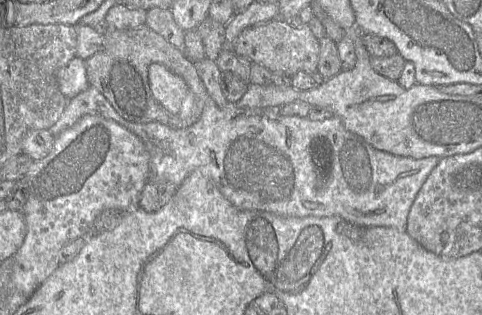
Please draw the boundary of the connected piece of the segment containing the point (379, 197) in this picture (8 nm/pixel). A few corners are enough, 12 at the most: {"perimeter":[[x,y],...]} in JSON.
{"perimeter":[[94,86],[49,130],[111,119],[149,179],[193,172],[236,208],[406,231],[441,158],[395,156],[280,107],[185,129],[123,118]]}

